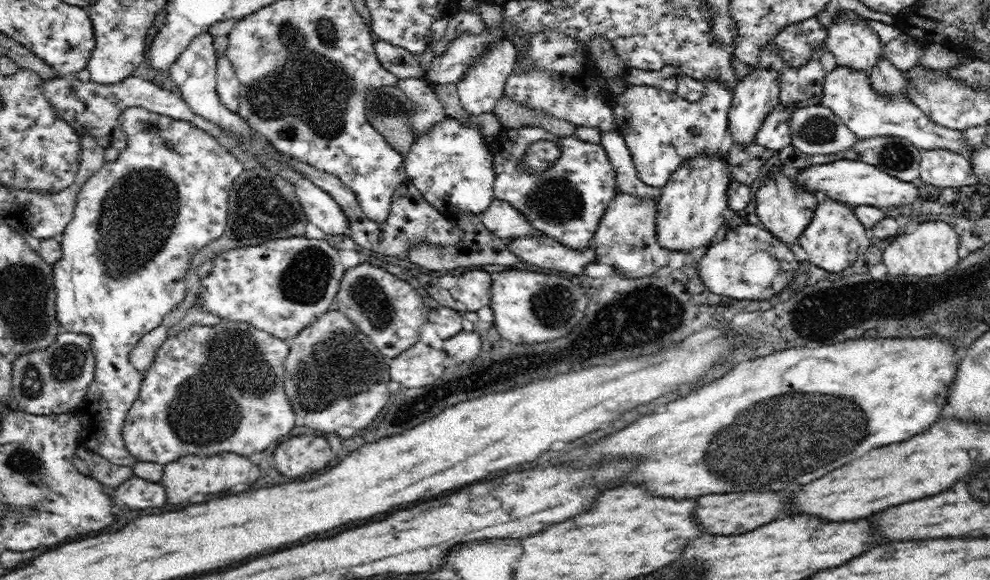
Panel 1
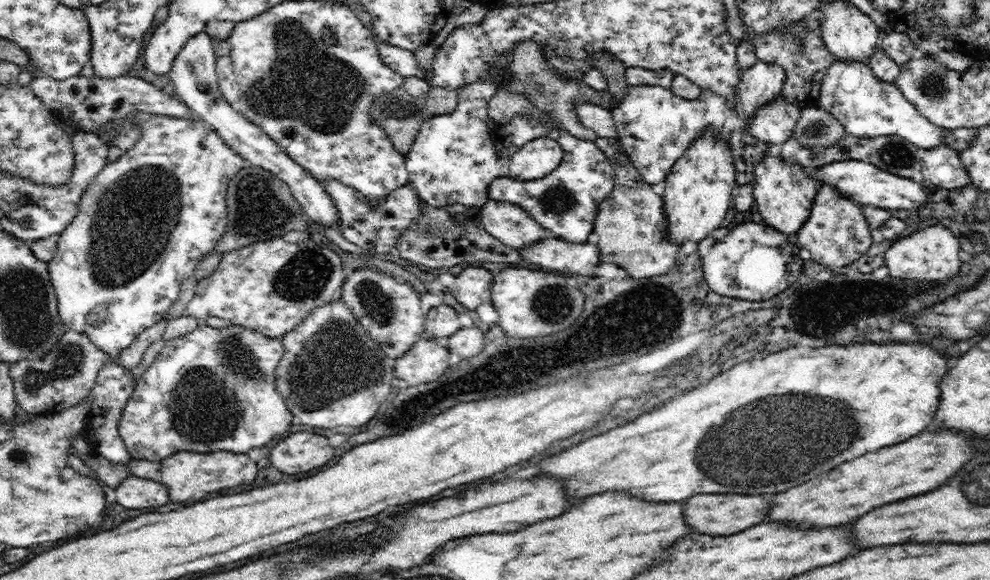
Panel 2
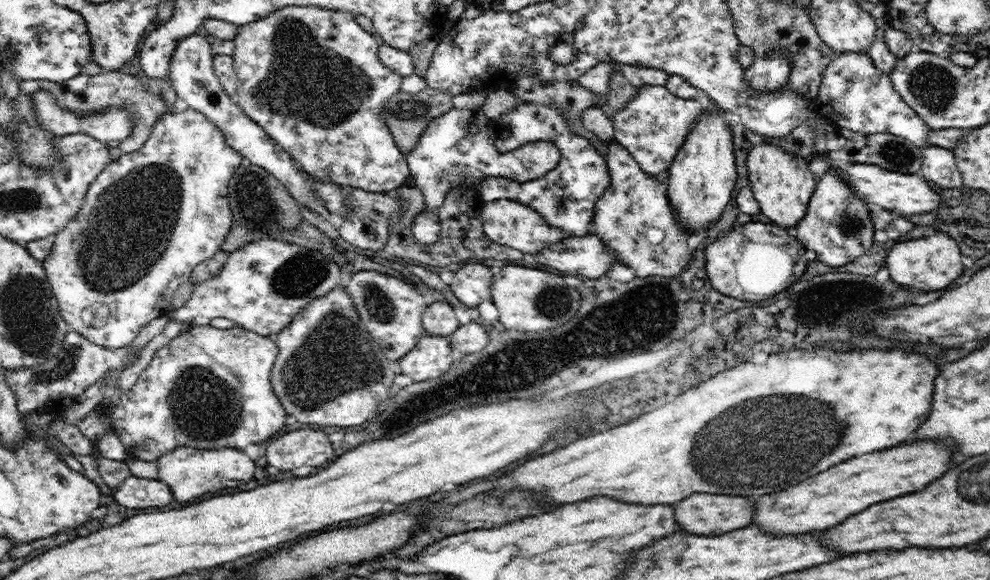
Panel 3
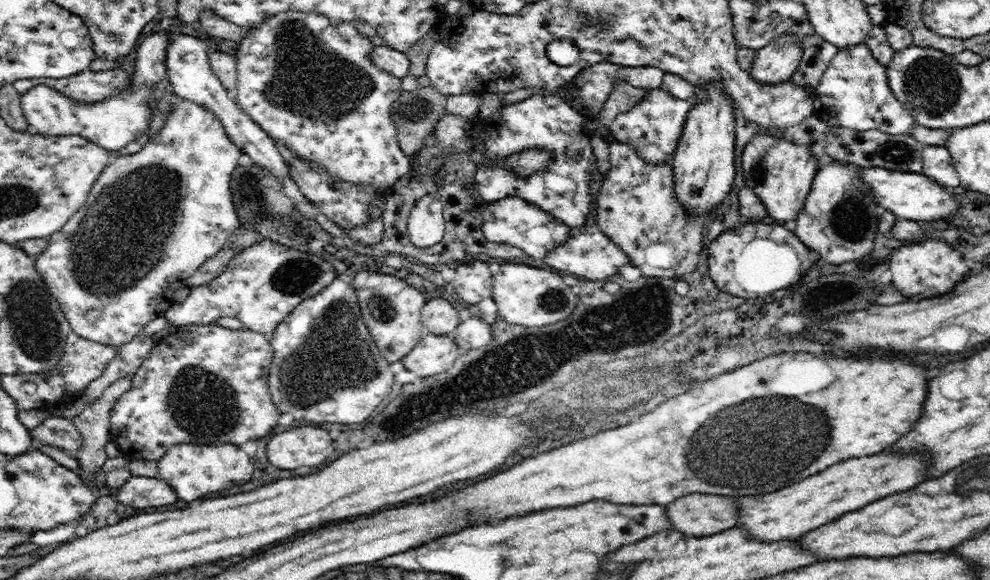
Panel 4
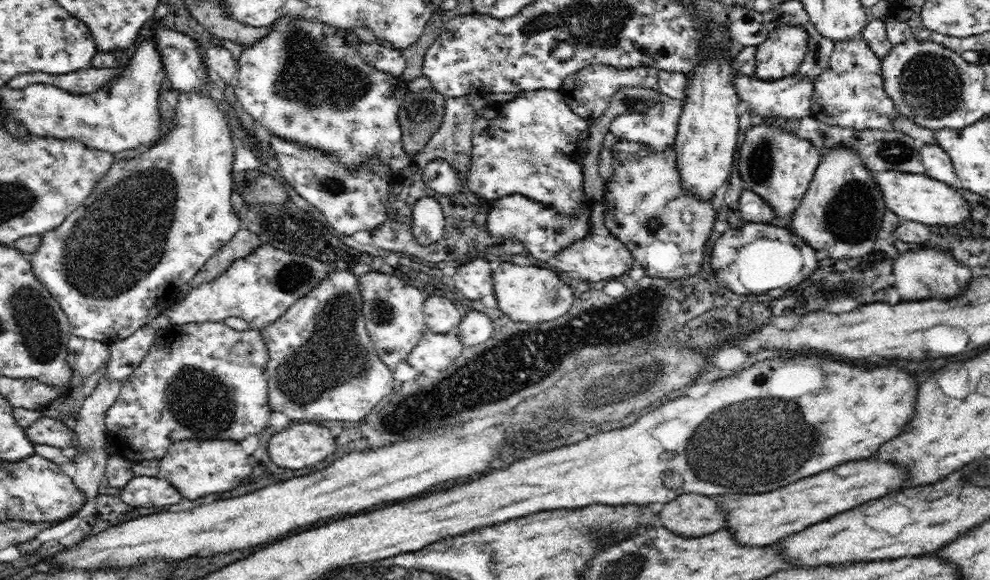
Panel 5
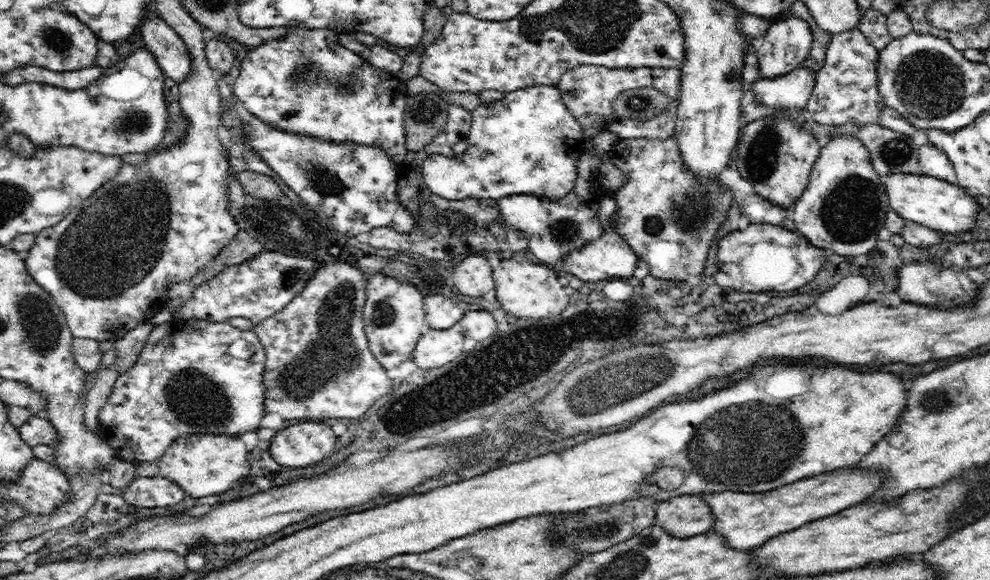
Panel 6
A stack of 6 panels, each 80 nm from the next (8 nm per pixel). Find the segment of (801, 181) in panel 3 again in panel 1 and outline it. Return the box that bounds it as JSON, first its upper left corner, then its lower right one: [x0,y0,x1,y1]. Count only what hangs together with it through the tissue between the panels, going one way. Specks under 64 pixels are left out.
[755,168,819,244]

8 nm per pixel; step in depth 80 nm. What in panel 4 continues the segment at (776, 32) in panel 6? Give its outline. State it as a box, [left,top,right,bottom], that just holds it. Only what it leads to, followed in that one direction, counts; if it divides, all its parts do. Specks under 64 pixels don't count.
[748,34,802,84]

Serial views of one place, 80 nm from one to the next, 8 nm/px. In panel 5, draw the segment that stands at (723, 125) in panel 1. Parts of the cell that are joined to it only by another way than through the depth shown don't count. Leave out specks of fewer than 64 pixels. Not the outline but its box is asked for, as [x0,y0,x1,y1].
[610,94,683,152]

